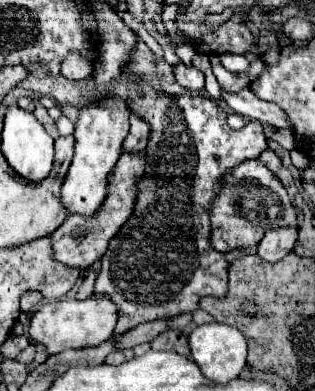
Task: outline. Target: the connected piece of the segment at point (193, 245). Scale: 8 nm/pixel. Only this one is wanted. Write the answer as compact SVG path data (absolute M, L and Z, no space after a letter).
M139 83L129 87L129 109L145 113L151 125L151 137L147 145L147 167L145 177L139 183L139 197L133 217L121 227L117 237L109 243L105 257L101 259L101 273L95 283L97 293L113 297L119 307L119 321L115 335L125 333L133 325L169 319L197 309L197 303L205 295L223 297L227 293L227 261L209 245L209 207L219 193L219 179L245 159L257 159L267 141L263 125L249 121L247 127L235 131L227 125L227 113L209 97L203 95L157 95L149 85Z

